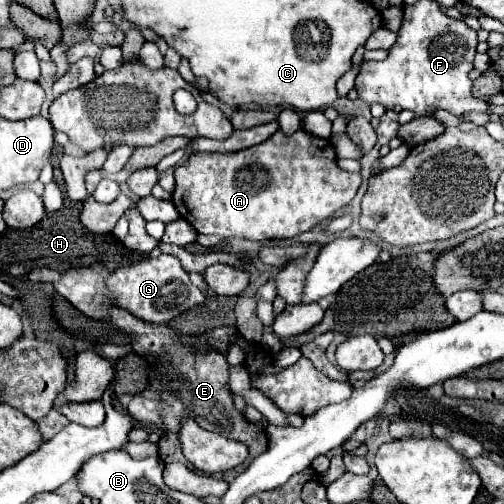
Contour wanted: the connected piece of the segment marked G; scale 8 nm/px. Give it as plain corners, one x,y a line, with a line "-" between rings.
161,254
159,258
149,258
127,268
119,268
109,276
107,286
117,296
119,308
129,310
133,316
155,324
165,324
193,304
205,300
203,292
191,284
189,274
183,270
179,258
171,254

